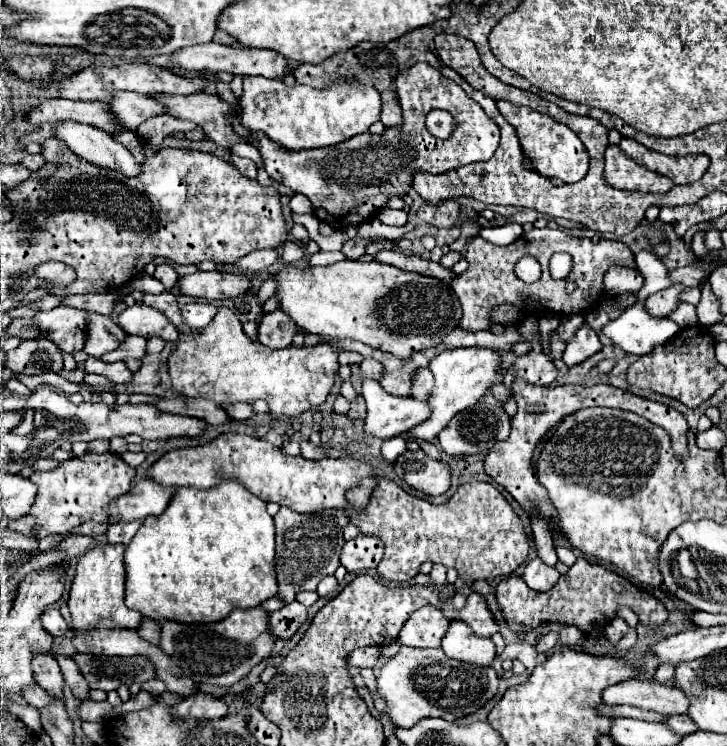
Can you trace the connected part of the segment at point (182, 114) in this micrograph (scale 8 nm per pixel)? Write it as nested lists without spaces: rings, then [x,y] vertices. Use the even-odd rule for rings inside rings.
[[[160,93],[160,95],[154,95],[154,99],[162,107],[166,107],[168,115],[172,115],[174,119],[196,123],[214,143],[226,149],[236,141],[244,141],[232,131],[230,121],[226,119],[226,113],[238,107],[232,107],[220,101],[216,95],[206,95],[206,93],[164,95]]]

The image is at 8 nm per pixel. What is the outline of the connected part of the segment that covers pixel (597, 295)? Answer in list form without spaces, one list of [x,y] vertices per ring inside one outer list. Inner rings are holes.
[[[532,229],[530,233],[524,233],[518,241],[506,245],[506,247],[496,247],[484,241],[480,235],[470,239],[464,251],[464,259],[468,261],[468,269],[452,279],[452,289],[456,297],[460,299],[462,305],[462,319],[460,319],[460,329],[462,331],[490,331],[494,321],[492,321],[492,309],[498,305],[514,305],[524,317],[534,317],[534,315],[544,315],[544,317],[572,317],[572,315],[586,315],[590,309],[596,309],[594,305],[600,303],[604,297],[604,273],[610,265],[622,265],[636,269],[636,259],[630,247],[622,241],[610,241],[610,239],[600,239],[598,243],[592,243],[590,239],[576,239],[566,235],[560,229]],[[554,253],[568,253],[572,257],[572,271],[564,279],[554,279],[548,269],[548,261]],[[522,257],[536,257],[542,267],[542,277],[527,285],[522,283],[516,273],[514,265]],[[574,281],[576,291],[566,293],[564,283]]]

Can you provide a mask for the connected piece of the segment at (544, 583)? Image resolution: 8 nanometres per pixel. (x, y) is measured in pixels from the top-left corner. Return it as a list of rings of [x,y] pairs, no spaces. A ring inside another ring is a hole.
[[[532,559],[526,565],[522,579],[534,591],[548,591],[554,583],[558,583],[560,573],[554,567],[548,567],[542,559]]]

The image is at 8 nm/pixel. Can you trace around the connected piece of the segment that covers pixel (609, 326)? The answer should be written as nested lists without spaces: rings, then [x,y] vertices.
[[[634,303],[618,319],[612,319],[602,327],[602,335],[606,335],[614,347],[634,355],[652,353],[654,347],[670,341],[678,331],[680,327],[672,319],[648,315],[642,303]]]

